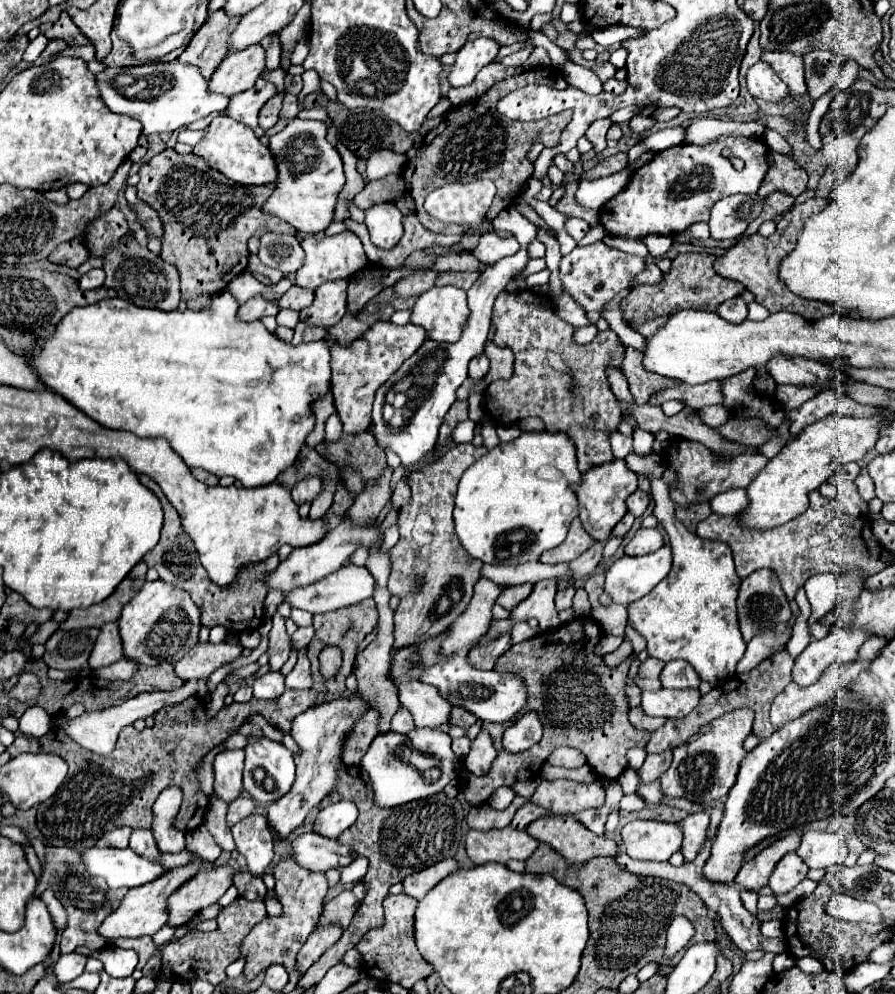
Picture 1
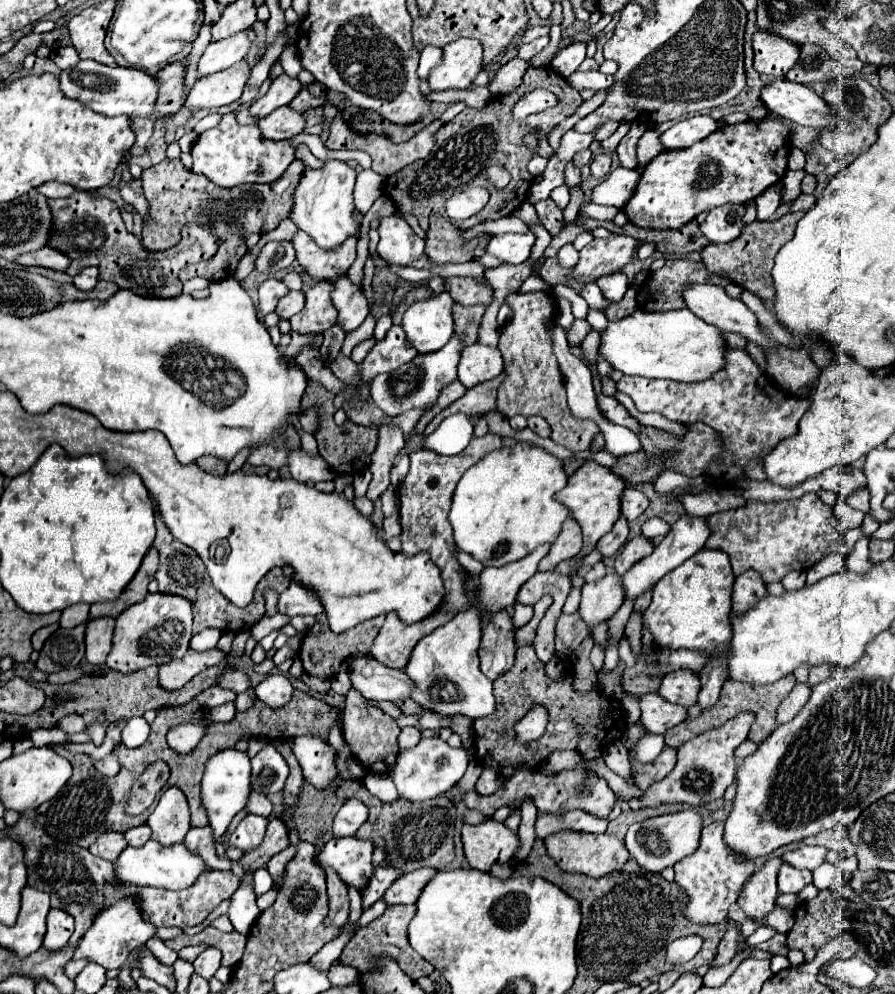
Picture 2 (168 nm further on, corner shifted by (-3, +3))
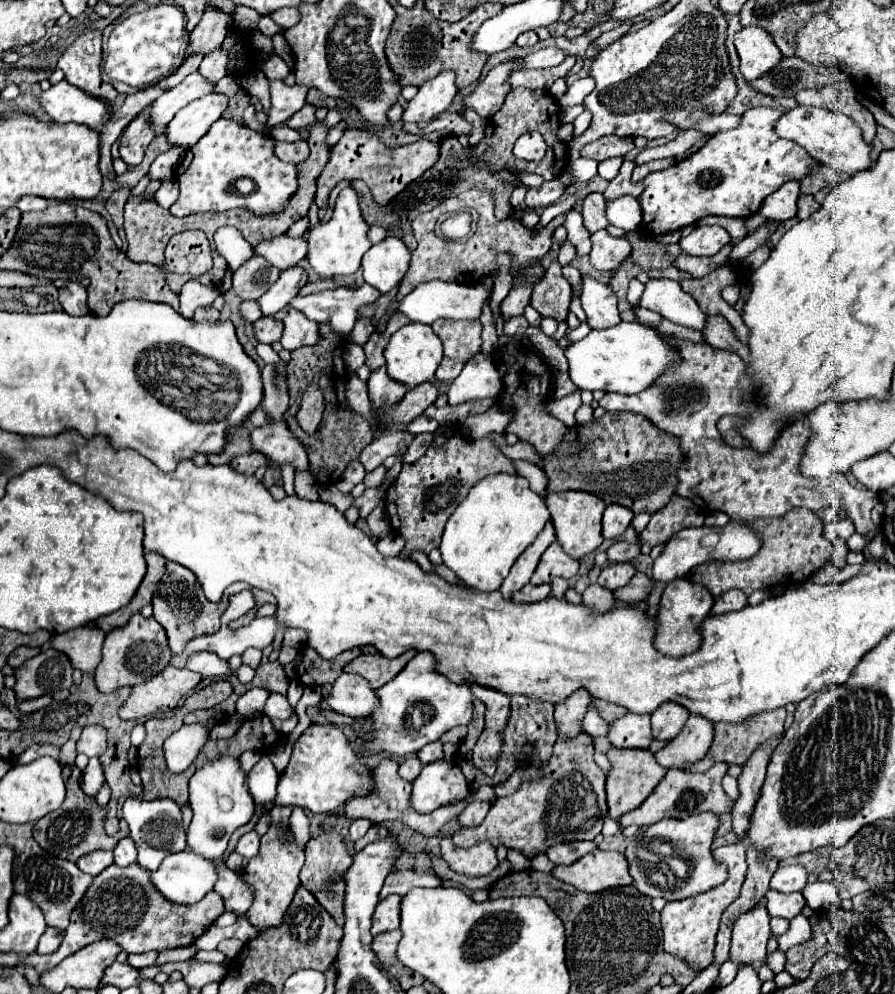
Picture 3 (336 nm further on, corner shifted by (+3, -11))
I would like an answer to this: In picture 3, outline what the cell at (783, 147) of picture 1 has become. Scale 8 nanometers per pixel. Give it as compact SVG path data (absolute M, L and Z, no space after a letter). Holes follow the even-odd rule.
M786 182L778 192L770 194L764 200L760 214L768 220L778 220L778 222L794 218L798 194L800 194L800 184L798 182Z

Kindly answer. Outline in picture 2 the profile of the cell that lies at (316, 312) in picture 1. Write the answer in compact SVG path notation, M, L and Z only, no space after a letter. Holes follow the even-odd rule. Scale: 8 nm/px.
M322 280L306 292L306 306L302 312L290 318L292 330L300 334L324 332L336 322L336 310L332 304L332 284L330 280Z

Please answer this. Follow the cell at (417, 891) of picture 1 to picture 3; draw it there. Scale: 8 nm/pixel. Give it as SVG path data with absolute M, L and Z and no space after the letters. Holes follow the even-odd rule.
M388 896L378 902L376 912L372 916L372 934L396 930L400 926L400 896Z

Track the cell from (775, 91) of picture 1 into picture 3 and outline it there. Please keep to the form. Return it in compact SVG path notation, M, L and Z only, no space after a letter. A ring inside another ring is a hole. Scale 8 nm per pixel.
M796 106L786 114L782 114L782 118L776 122L776 134L780 138L796 142L818 162L828 164L850 176L856 172L868 170L874 164L870 158L872 146L864 142L860 128L842 112L830 112L814 106Z

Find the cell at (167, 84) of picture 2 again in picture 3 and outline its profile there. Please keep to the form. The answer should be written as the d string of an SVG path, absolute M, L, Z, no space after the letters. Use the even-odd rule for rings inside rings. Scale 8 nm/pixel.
M146 108L144 114L140 114L136 120L132 120L126 126L126 132L120 136L120 140L122 140L120 158L128 164L128 168L136 168L142 162L144 152L154 138L150 122L146 120L148 112L150 112L150 108Z

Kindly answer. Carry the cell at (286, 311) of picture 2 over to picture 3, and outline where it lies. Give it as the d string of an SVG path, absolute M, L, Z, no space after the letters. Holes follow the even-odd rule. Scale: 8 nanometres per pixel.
M268 316L256 320L252 326L254 326L254 340L264 342L264 344L272 344L272 342L280 340L282 330L284 330L284 324L280 320L274 320Z

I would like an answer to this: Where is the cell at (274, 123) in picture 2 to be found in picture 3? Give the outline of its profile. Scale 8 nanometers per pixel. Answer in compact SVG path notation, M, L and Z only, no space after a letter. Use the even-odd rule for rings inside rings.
M276 142L276 156L294 166L298 166L298 162L304 162L308 154L310 150L306 142Z

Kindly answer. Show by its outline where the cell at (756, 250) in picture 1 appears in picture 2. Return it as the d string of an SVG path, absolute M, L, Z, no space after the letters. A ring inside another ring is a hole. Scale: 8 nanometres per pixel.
M804 210L800 212L788 212L778 220L768 220L768 222L752 222L742 228L742 234L738 240L728 242L728 244L710 244L702 250L702 262L706 262L708 272L718 274L728 278L730 282L742 286L744 290L756 294L762 300L774 300L774 284L772 284L772 264L776 252L794 236L794 228L798 220L804 216Z

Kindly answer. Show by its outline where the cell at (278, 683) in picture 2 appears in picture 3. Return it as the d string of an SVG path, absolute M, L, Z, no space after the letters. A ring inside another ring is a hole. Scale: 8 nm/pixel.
M270 694L270 698L266 700L264 714L270 716L270 718L288 720L288 718L294 714L294 710L292 710L292 706L288 704L286 696L282 696L282 694Z

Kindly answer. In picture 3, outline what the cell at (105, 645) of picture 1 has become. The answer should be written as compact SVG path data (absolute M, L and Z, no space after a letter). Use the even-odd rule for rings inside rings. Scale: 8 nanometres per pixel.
M82 626L68 630L64 634L54 634L50 638L50 648L66 654L72 662L72 668L94 674L100 658L102 658L102 642L104 632L100 628Z

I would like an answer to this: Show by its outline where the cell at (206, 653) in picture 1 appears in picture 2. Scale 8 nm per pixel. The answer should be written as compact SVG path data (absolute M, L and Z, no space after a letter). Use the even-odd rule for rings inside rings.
M212 648L206 652L188 650L184 658L172 660L168 664L160 666L160 686L166 690L182 688L186 682L190 682L196 674L204 672L206 668L218 666L226 658L226 652L220 648Z

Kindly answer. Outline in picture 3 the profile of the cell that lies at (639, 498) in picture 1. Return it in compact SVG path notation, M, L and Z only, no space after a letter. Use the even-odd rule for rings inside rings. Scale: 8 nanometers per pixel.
M618 504L606 506L602 518L602 536L606 540L616 540L630 526L632 516L634 516L632 510L626 510L626 506L618 506Z

